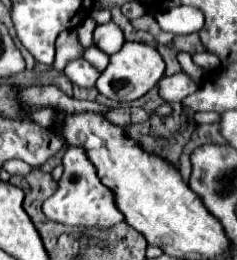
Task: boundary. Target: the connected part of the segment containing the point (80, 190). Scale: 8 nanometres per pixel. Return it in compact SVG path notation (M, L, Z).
M70 146L62 158L62 166L64 174L58 182L58 190L42 204L42 212L48 220L66 226L84 226L98 230L108 230L124 222L124 214L114 202L114 192L100 182L100 178L96 176L96 166L82 146Z

